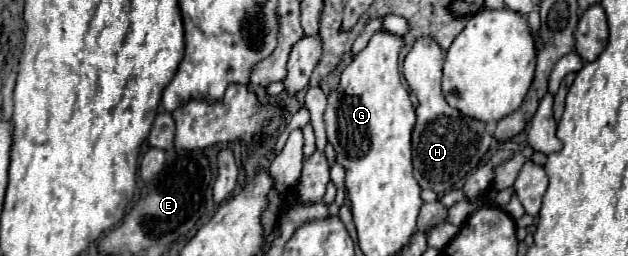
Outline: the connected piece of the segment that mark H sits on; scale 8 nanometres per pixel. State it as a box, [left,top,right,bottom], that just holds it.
[404,39,494,195]

